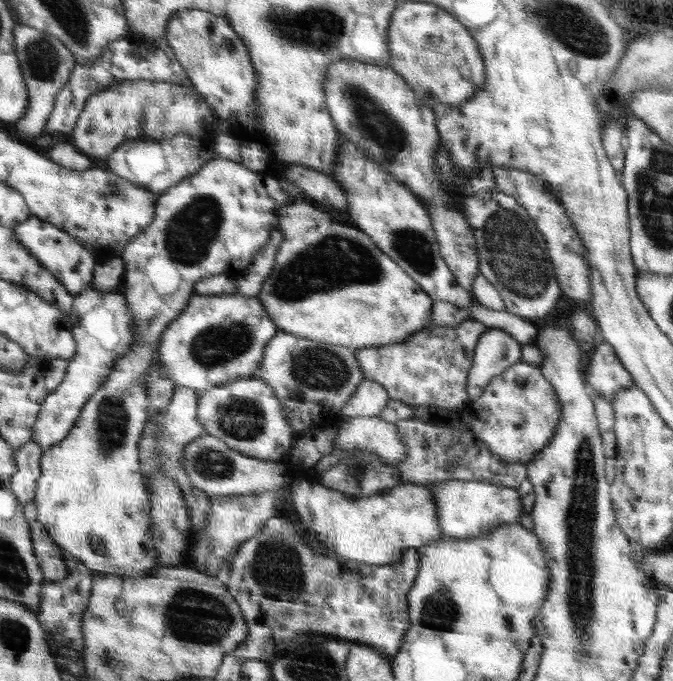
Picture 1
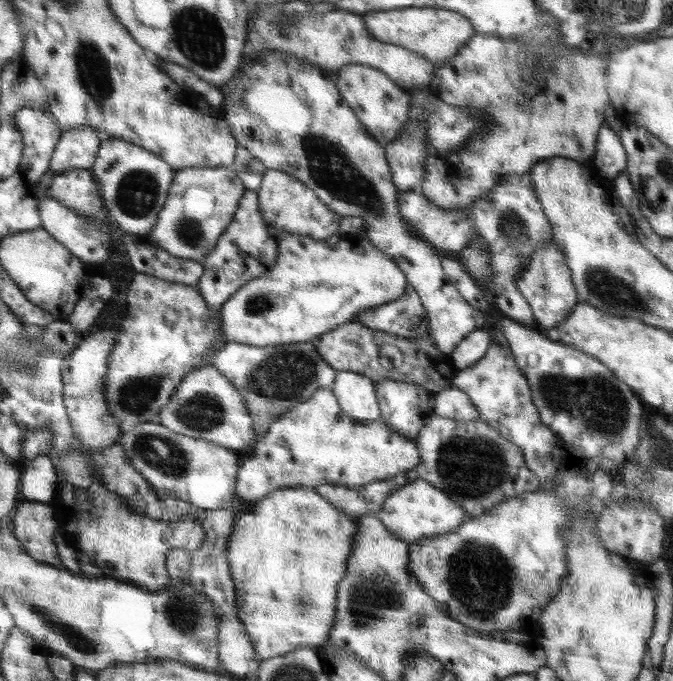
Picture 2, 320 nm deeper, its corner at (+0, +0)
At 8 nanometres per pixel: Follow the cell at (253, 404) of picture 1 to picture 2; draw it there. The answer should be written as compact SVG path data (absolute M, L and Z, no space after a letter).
M211 365L191 372L179 384L178 390L160 410L155 420L172 429L172 432L183 433L184 436L207 440L234 450L244 448L257 440L252 413L248 409L246 399L229 378L224 377L220 370Z

